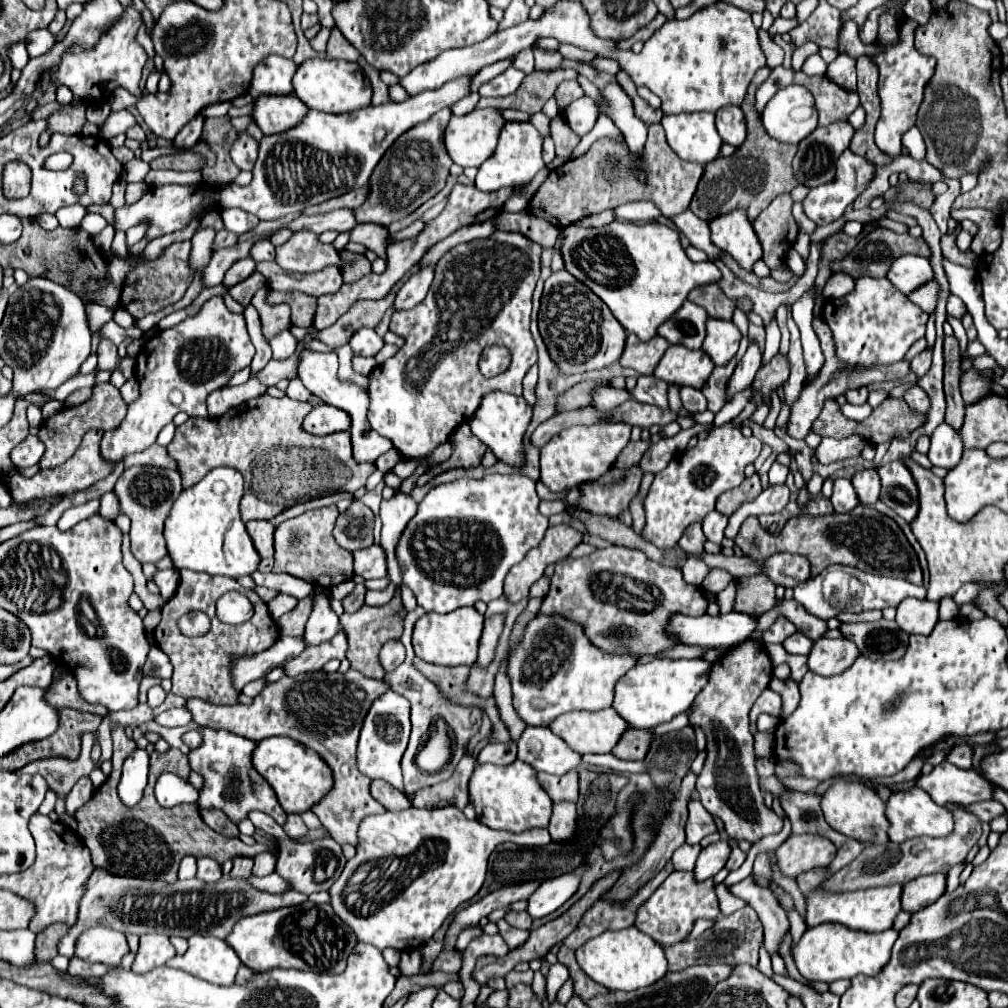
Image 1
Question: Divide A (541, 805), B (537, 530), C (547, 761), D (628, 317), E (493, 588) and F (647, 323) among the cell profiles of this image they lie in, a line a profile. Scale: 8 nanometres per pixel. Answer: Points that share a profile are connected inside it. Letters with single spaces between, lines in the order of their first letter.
A
B E
C
D F

